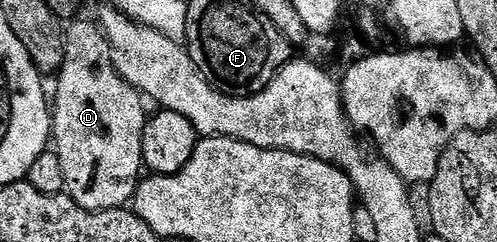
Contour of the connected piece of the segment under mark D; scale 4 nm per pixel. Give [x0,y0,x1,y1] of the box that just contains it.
[50,20,146,212]

